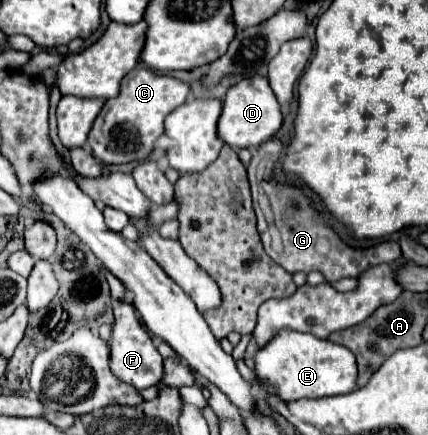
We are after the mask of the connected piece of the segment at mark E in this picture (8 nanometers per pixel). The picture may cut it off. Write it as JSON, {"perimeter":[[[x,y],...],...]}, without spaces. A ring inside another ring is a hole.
{"perimeter":[[[283,329],[271,343],[259,349],[255,355],[255,373],[259,379],[269,379],[271,391],[277,393],[283,401],[301,397],[319,399],[357,389],[357,361],[349,349],[331,343],[329,339],[319,339],[309,333],[297,333],[291,329]]]}

